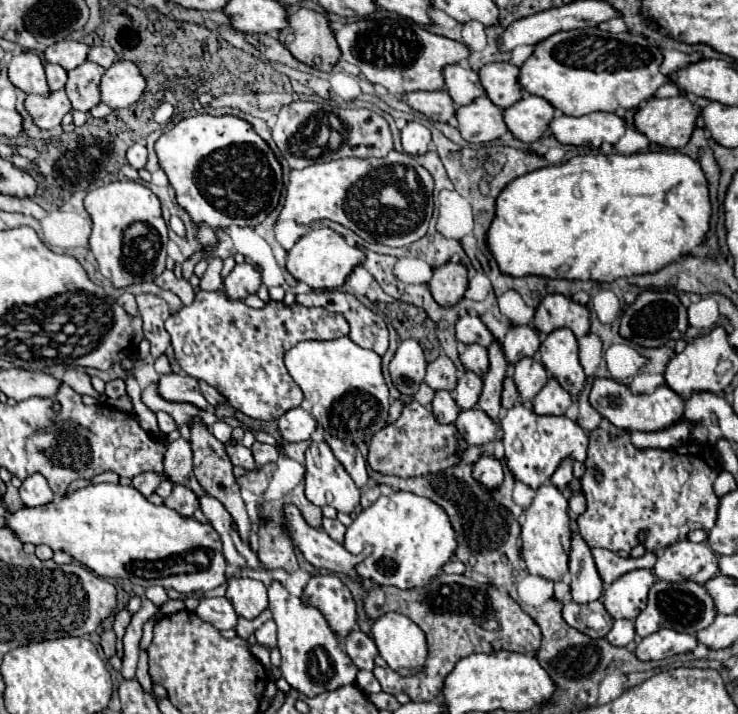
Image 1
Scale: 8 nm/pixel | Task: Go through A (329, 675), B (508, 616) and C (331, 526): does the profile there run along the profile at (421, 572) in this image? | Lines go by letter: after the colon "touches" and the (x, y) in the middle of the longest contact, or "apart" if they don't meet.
A: apart
B: touches (414, 587)
C: touches (344, 535)

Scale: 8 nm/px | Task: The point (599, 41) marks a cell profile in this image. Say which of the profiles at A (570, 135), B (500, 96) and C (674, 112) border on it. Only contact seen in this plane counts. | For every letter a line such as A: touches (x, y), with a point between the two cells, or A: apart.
A: touches (585, 114)
B: touches (517, 80)
C: touches (645, 101)

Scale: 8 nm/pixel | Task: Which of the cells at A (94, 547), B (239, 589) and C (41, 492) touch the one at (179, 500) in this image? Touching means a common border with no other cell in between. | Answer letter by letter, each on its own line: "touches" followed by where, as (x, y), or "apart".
A: touches (176, 511)
B: apart
C: apart

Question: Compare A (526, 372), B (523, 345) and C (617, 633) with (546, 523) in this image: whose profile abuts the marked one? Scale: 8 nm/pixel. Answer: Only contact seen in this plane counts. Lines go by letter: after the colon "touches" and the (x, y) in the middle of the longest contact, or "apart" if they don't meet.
A: apart
B: apart
C: apart

